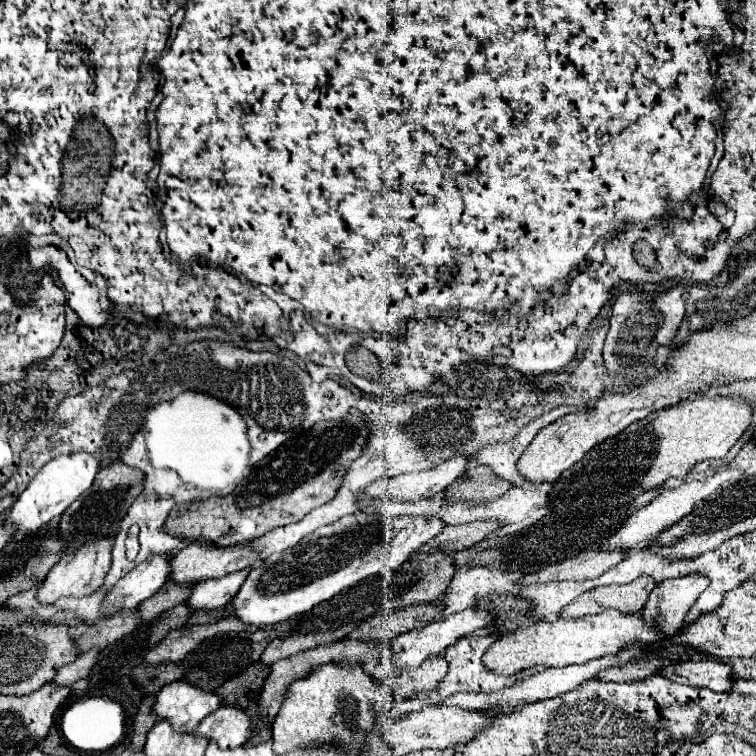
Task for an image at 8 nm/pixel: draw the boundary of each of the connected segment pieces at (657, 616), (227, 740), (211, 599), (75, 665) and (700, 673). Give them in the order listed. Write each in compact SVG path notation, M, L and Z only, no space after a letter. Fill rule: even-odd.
M690 574L656 584L642 610L642 620L646 624L652 624L656 632L660 632L658 636L662 642L666 638L672 638L684 626L686 612L706 586L708 578L700 574Z
M222 706L220 710L208 714L198 728L192 732L196 738L208 738L218 744L218 748L238 748L252 734L252 722L246 712L234 706Z
M248 570L232 572L220 580L198 582L192 588L184 604L192 608L194 612L196 610L218 610L230 602L232 594L236 594L236 590L240 588L240 582L244 582L244 576L248 576Z
M90 650L86 654L80 654L74 662L70 662L64 668L58 670L58 674L52 680L52 684L56 684L56 686L72 686L74 682L86 678L90 674L92 666L96 664L96 656L98 656L96 650Z
M706 658L706 660L690 660L684 664L674 664L666 666L660 670L660 676L672 678L680 684L688 686L706 686L712 692L730 692L734 678L732 678L732 668L724 662Z

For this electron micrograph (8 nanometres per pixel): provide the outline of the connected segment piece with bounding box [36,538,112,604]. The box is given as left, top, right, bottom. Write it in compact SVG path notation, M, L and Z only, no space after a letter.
M102 538L96 542L90 542L88 546L82 546L80 550L74 550L66 554L46 576L42 586L36 592L36 600L40 604L54 604L60 598L80 598L92 594L96 588L104 584L104 576L110 568L110 548L112 538Z

